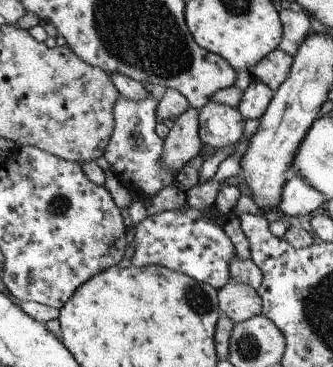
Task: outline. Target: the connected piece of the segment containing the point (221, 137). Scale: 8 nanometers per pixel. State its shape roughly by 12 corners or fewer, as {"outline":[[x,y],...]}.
{"outline":[[208,101],[199,137],[213,149],[236,144],[245,118],[236,107]]}

